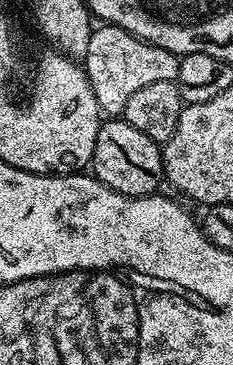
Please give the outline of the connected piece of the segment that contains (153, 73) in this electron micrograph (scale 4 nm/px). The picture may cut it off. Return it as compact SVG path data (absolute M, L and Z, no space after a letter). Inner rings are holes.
M103 23L95 27L88 42L84 67L88 82L92 86L92 94L96 94L99 113L110 118L121 117L124 106L128 106L128 98L132 98L136 90L141 90L151 82L177 81L179 59L176 54L160 46L137 40L115 24Z

